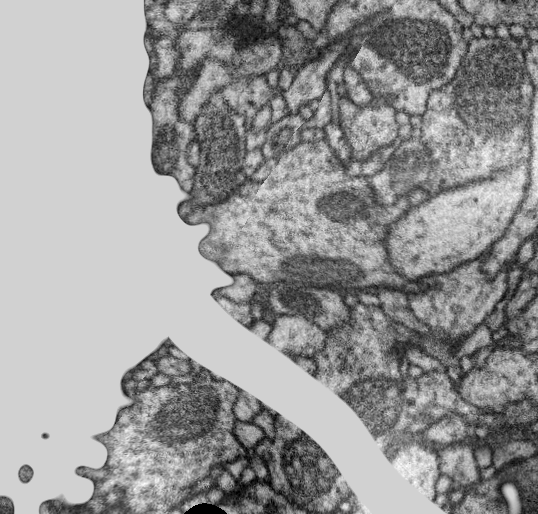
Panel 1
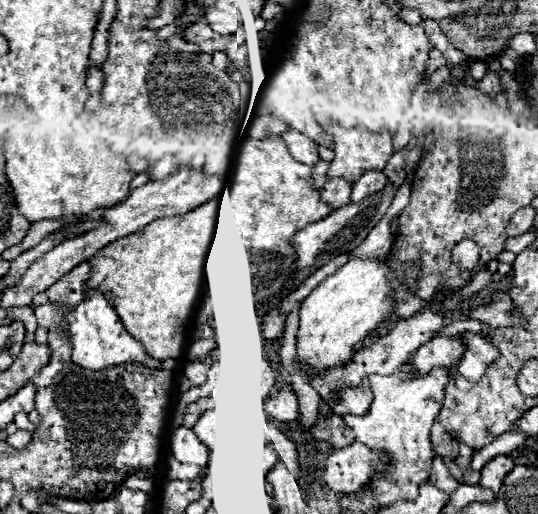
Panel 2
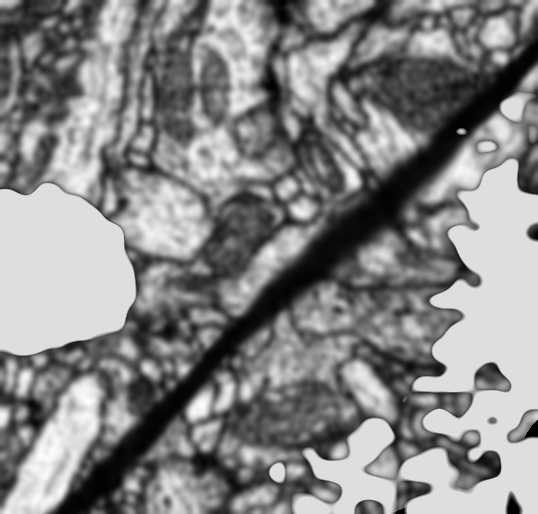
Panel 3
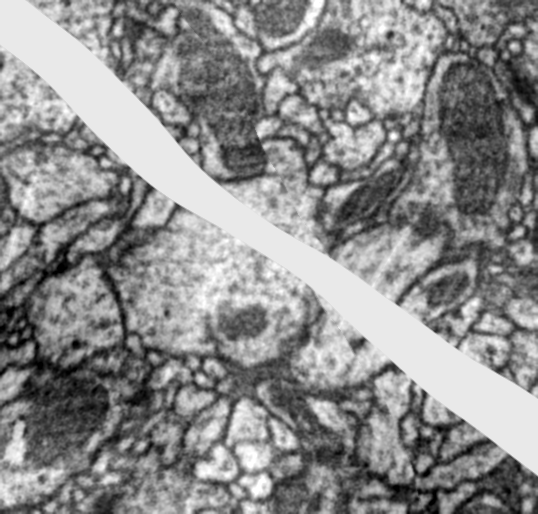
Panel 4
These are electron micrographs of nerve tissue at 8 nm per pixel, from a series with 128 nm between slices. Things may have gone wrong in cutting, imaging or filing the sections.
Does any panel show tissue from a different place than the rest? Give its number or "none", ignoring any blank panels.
none

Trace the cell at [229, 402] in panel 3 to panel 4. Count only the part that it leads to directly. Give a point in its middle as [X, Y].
[260, 486]

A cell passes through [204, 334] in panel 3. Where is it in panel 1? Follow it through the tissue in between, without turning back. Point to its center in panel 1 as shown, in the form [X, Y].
[239, 312]

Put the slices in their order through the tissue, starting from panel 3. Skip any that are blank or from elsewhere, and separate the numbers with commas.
3, 1, 4, 2

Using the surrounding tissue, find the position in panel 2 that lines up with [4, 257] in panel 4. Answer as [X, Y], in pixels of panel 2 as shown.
[15, 264]

